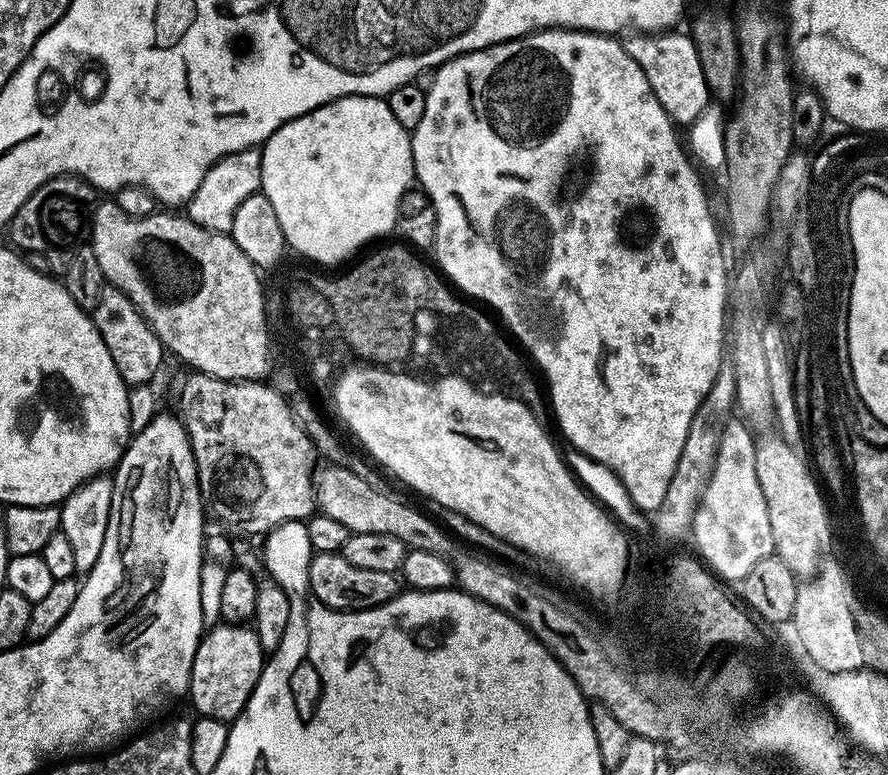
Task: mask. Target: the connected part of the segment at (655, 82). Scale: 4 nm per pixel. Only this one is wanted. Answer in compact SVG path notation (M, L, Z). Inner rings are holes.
M669 30L655 34L632 34L623 41L626 54L638 62L654 98L666 110L673 124L690 126L710 107L708 83L702 74L702 62L698 62L698 50L694 50L691 35L680 33L680 30Z

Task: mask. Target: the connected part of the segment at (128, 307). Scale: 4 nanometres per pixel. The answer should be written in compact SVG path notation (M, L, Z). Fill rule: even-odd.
M105 286L100 295L98 306L90 313L96 323L98 334L102 334L102 342L106 342L106 350L110 350L110 358L114 358L114 366L118 366L118 374L122 374L125 384L152 384L156 371L166 357L166 349L154 334L154 330L142 318L142 314L130 302L130 298L120 288Z

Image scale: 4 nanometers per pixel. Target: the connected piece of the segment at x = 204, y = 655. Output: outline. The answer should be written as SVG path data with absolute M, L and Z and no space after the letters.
M223 622L209 627L201 636L200 645L194 654L192 673L190 674L187 690L187 695L192 696L192 704L197 708L197 713L206 718L214 718L225 722L237 720L262 674L265 663L266 653L258 642L255 627L245 626L244 624L225 624Z

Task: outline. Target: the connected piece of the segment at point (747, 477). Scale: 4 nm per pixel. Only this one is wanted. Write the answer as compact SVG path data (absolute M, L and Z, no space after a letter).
M729 419L720 435L712 473L692 519L690 536L696 539L699 559L721 581L742 581L761 558L773 555L766 502L762 499L758 474L754 471L755 449L753 433L743 419Z

